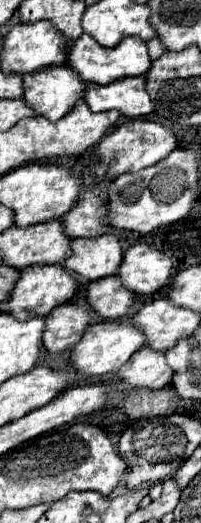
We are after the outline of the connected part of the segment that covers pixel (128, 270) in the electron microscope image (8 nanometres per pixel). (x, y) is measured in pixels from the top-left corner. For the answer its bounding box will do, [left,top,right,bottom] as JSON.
[119,244,173,294]

